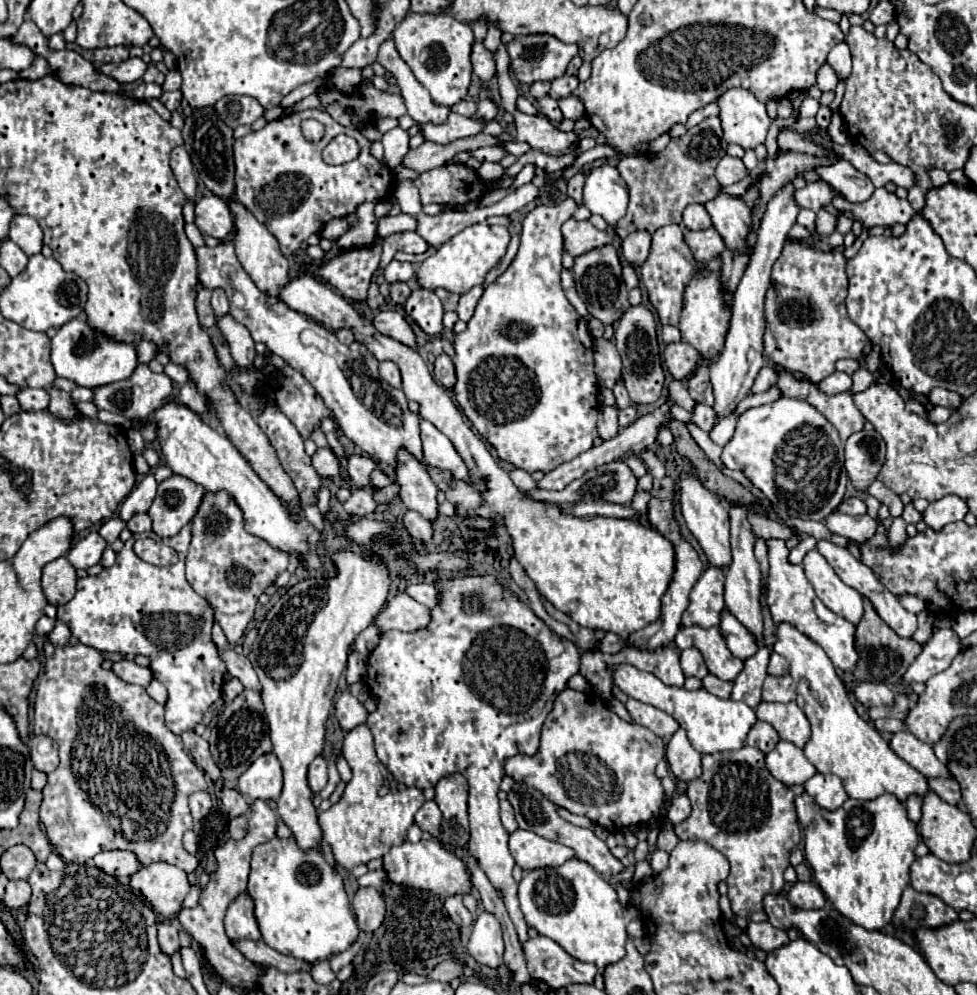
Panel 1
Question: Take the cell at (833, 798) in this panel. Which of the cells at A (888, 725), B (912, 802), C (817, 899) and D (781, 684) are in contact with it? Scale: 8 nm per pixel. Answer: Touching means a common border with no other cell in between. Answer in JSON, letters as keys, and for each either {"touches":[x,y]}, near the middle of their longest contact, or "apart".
{"A":"apart","B":"apart","C":"apart","D":"apart"}

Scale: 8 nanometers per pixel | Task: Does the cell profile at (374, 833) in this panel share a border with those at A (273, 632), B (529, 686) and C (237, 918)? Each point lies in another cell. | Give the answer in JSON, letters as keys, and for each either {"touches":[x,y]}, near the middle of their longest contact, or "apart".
{"A":{"touches":[319,825]},"B":{"touches":[375,749]},"C":"apart"}

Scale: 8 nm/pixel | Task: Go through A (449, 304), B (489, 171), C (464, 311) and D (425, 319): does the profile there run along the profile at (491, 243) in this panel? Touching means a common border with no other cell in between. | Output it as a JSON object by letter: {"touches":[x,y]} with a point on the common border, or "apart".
{"A":{"touches":[447,290]},"B":"apart","C":{"touches":[471,288]},"D":{"touches":[424,287]}}

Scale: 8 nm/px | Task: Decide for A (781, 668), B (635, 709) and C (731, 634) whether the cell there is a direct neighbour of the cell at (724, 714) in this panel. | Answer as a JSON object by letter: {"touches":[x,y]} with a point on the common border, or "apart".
{"A":"apart","B":{"touches":[657,708]},"C":"apart"}

